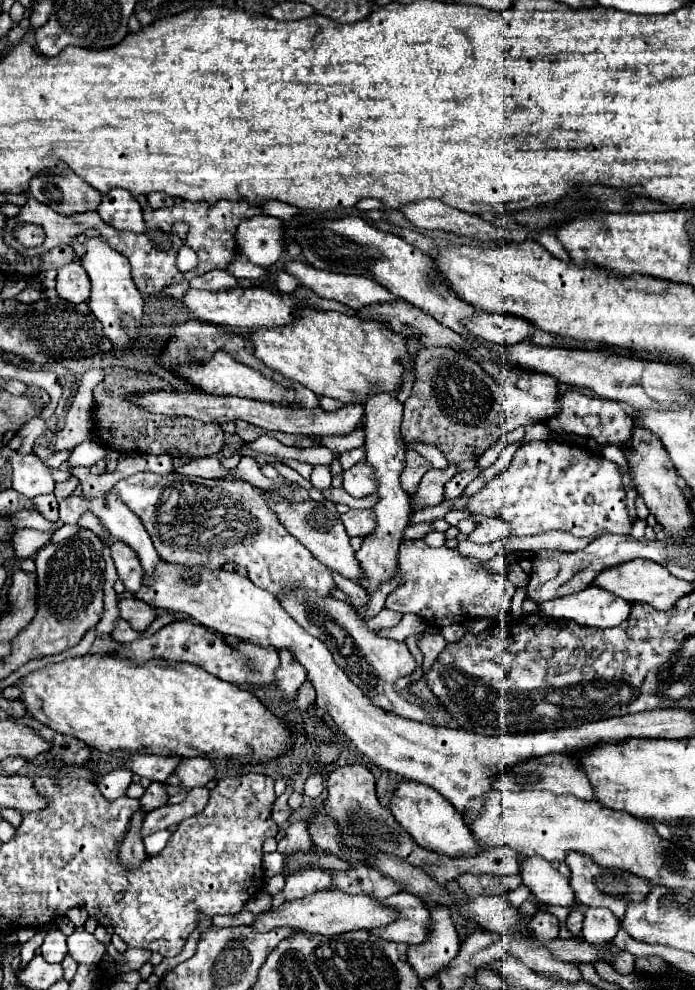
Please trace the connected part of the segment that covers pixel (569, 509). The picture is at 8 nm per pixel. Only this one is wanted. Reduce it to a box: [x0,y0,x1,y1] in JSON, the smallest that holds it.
[466,441,632,537]

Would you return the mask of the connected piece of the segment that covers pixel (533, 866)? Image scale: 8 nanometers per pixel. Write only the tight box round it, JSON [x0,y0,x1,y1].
[520,857,576,907]

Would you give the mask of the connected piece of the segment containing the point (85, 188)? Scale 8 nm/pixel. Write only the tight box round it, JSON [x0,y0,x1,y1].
[30,163,102,215]

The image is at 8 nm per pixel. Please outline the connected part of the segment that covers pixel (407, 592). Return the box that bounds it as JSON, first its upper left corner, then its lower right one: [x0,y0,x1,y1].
[386,539,516,628]

